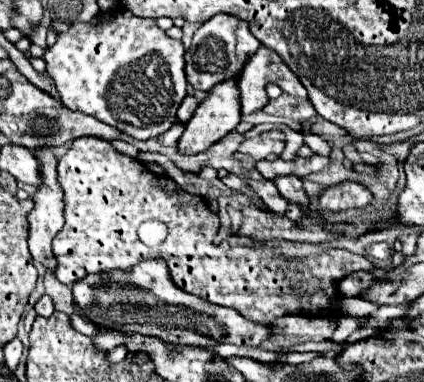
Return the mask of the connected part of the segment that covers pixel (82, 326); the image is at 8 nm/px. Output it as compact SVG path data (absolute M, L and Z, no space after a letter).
M71 314L71 322L73 322L73 328L75 328L77 332L81 332L81 334L85 334L85 336L89 336L89 338L93 338L93 336L99 334L99 330L97 330L87 318L83 318L83 316L79 316L79 314Z

